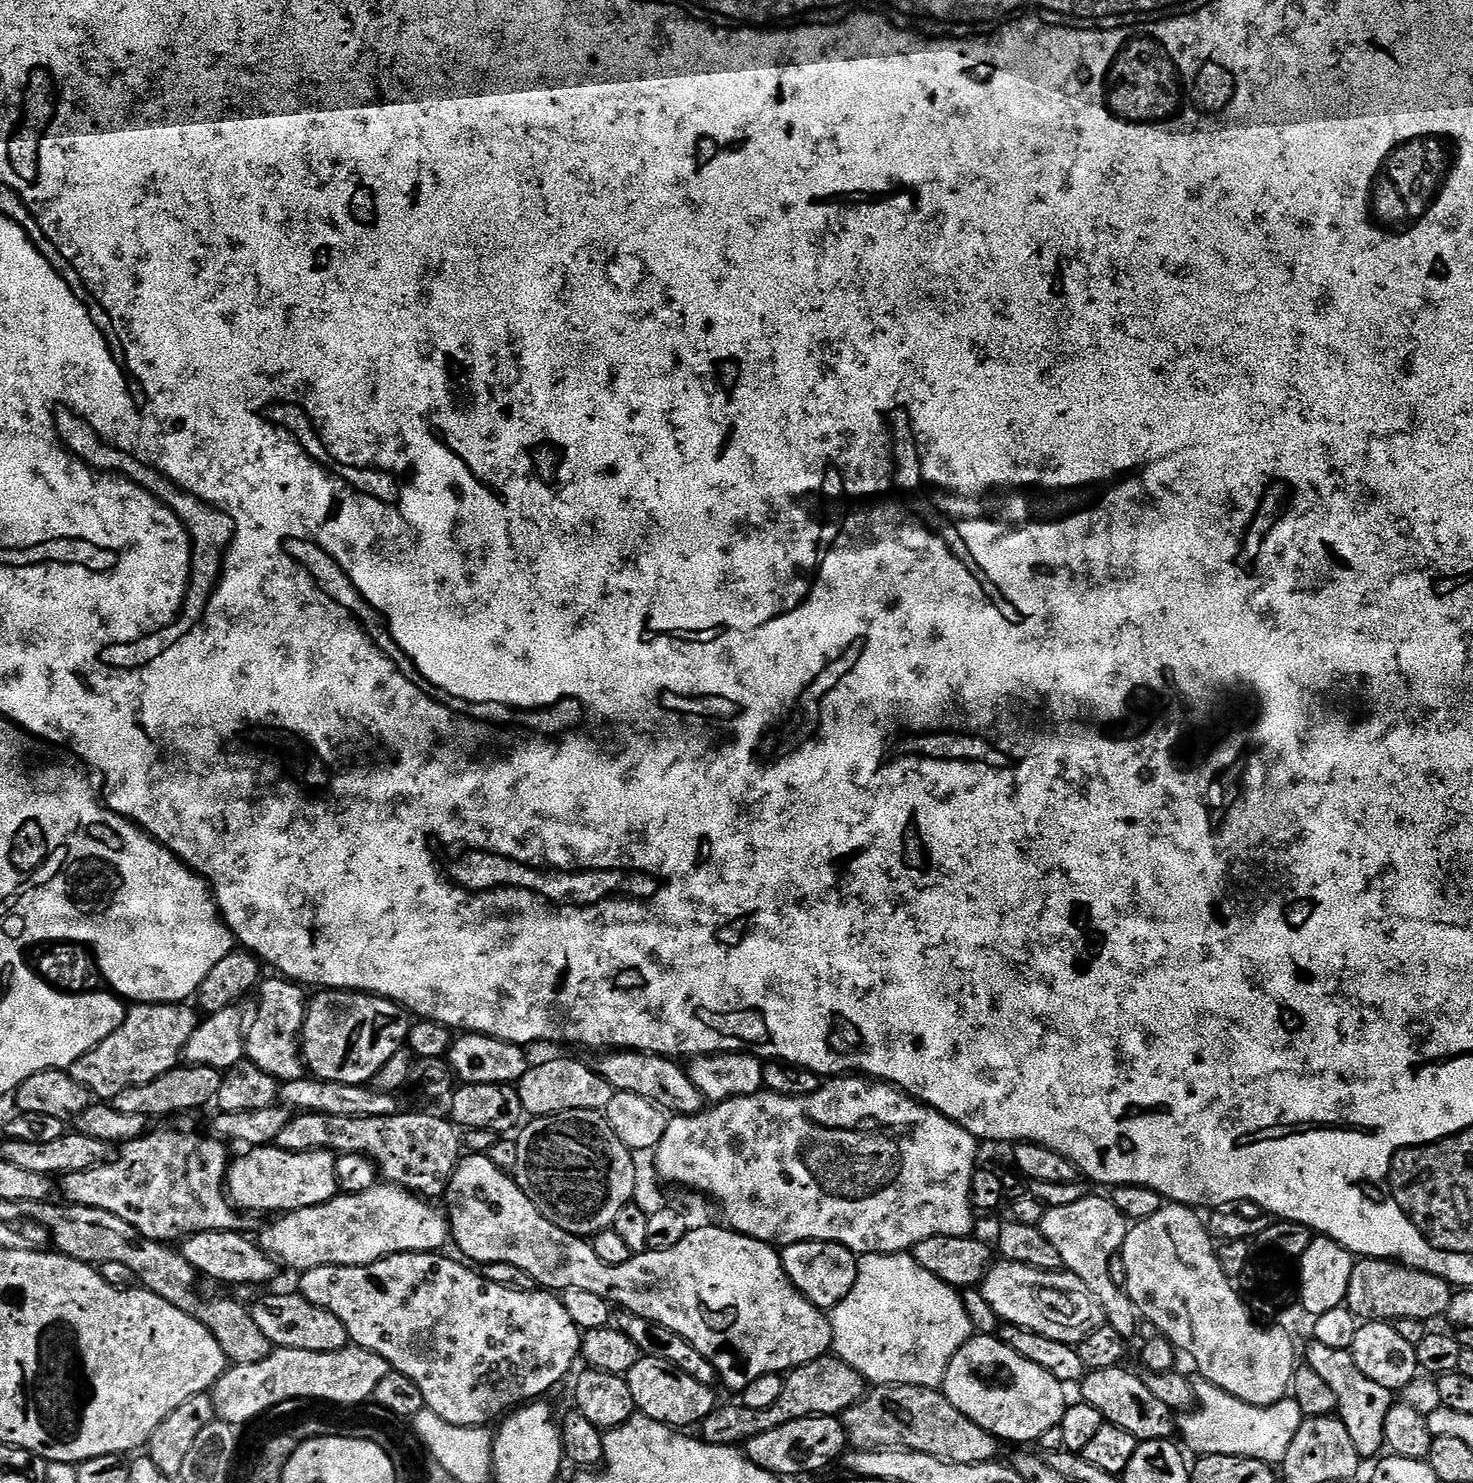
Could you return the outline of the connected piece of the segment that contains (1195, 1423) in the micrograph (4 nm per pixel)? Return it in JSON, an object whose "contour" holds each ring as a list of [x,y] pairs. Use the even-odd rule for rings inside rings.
{"contour":[[[1203,1378],[1197,1379],[1192,1389],[1198,1407],[1185,1411],[1181,1420],[1179,1417],[1178,1436],[1180,1432],[1183,1447],[1189,1453],[1196,1452],[1197,1457],[1245,1456],[1279,1465],[1286,1458],[1286,1450],[1290,1450],[1290,1442],[1294,1442],[1294,1434],[1298,1434],[1298,1426],[1306,1419],[1298,1402],[1291,1398],[1259,1408],[1226,1394],[1226,1390]]]}

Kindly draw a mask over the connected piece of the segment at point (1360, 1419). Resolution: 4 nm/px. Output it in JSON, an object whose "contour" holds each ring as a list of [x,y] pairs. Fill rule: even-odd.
{"contour":[[[1315,1342],[1309,1344],[1306,1363],[1330,1385],[1330,1390],[1334,1390],[1336,1412],[1354,1442],[1354,1450],[1358,1450],[1358,1454],[1362,1458],[1379,1457],[1386,1448],[1384,1443],[1386,1414],[1390,1414],[1394,1394],[1386,1386],[1378,1386],[1378,1382],[1366,1378],[1366,1374],[1362,1374],[1362,1370],[1358,1370],[1349,1349],[1322,1346]]]}

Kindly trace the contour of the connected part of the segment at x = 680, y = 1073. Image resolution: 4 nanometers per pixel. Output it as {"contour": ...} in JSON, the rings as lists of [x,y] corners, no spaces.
{"contour":[[[612,1050],[604,1056],[598,1063],[598,1070],[610,1082],[610,1086],[618,1092],[633,1092],[642,1098],[646,1098],[650,1102],[654,1102],[659,1108],[667,1110],[672,1114],[682,1116],[694,1116],[697,1112],[704,1111],[706,1101],[702,1093],[698,1090],[698,1086],[694,1086],[694,1082],[690,1082],[687,1071],[683,1067],[679,1068],[675,1059],[667,1056],[657,1056],[655,1052],[640,1052],[633,1050]]]}

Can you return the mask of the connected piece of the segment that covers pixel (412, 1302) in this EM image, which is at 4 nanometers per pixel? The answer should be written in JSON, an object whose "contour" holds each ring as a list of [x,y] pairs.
{"contour":[[[399,1252],[396,1256],[386,1256],[383,1260],[362,1266],[338,1266],[337,1264],[318,1266],[299,1277],[298,1292],[314,1306],[322,1306],[322,1310],[330,1310],[330,1314],[334,1314],[334,1318],[338,1318],[338,1322],[342,1322],[342,1326],[346,1326],[349,1341],[355,1347],[365,1348],[386,1358],[391,1371],[406,1374],[406,1378],[414,1378],[414,1382],[418,1382],[418,1390],[422,1390],[424,1407],[427,1411],[438,1414],[438,1418],[442,1418],[454,1426],[466,1426],[467,1428],[488,1426],[491,1425],[490,1422],[495,1416],[503,1417],[505,1413],[517,1406],[539,1401],[548,1396],[547,1392],[571,1370],[572,1363],[578,1360],[582,1329],[576,1325],[574,1318],[570,1318],[563,1299],[555,1291],[507,1288],[505,1284],[490,1282],[487,1275],[480,1273],[479,1276],[476,1273],[479,1271],[475,1267],[469,1266],[459,1259],[451,1260],[450,1257],[444,1255],[440,1252]]]}

